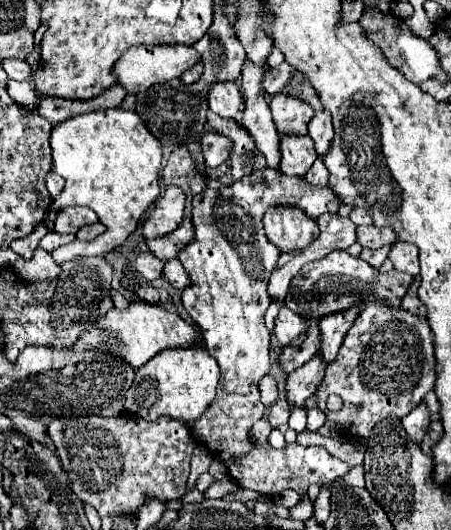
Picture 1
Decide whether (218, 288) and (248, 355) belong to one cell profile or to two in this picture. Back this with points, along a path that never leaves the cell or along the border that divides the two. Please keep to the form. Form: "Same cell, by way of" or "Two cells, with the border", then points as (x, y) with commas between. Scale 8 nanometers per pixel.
Same cell, by way of (235, 322)

